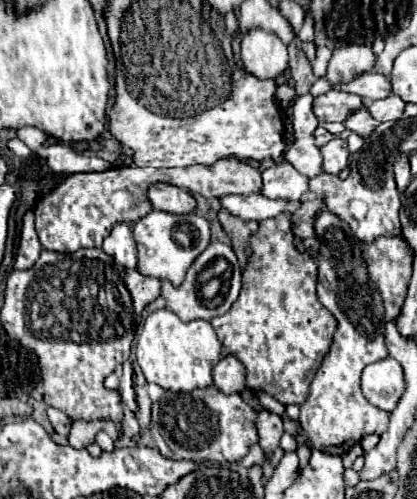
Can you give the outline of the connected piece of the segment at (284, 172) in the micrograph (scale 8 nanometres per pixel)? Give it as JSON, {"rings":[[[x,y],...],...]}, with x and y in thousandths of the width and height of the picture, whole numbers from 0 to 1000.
{"rings":[[[671,323],[647,339],[628,343],[624,391],[643,399],[691,399],[715,407],[739,383],[739,355],[715,347],[695,327]]]}

